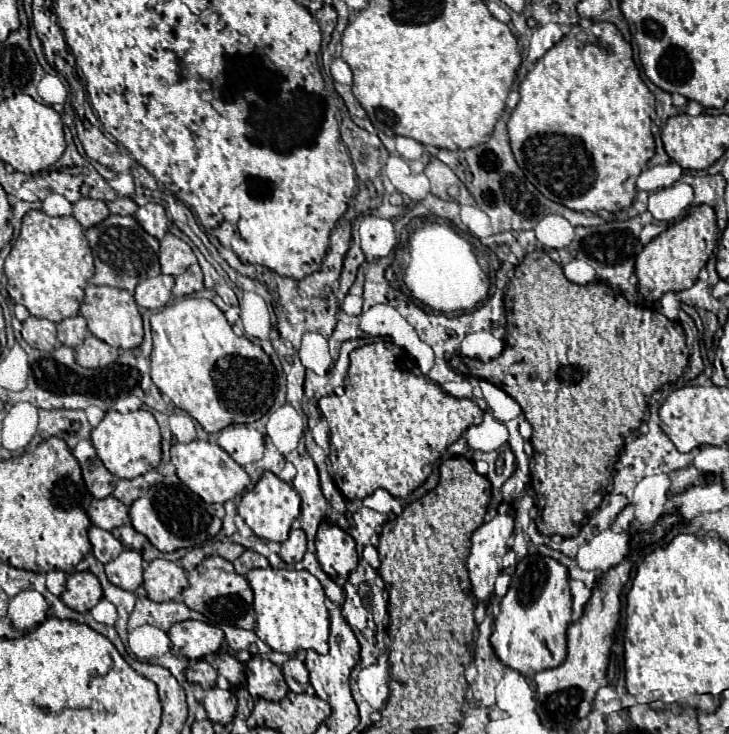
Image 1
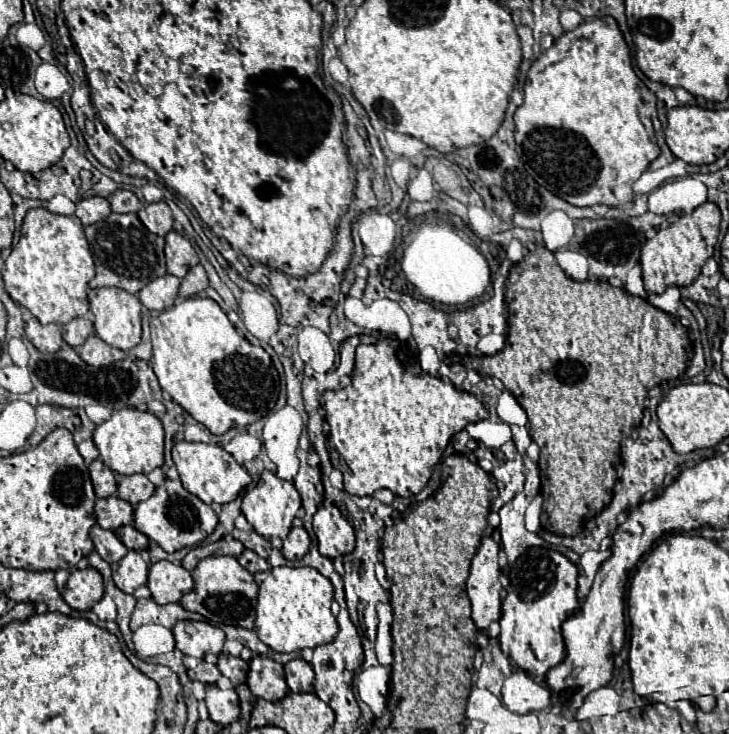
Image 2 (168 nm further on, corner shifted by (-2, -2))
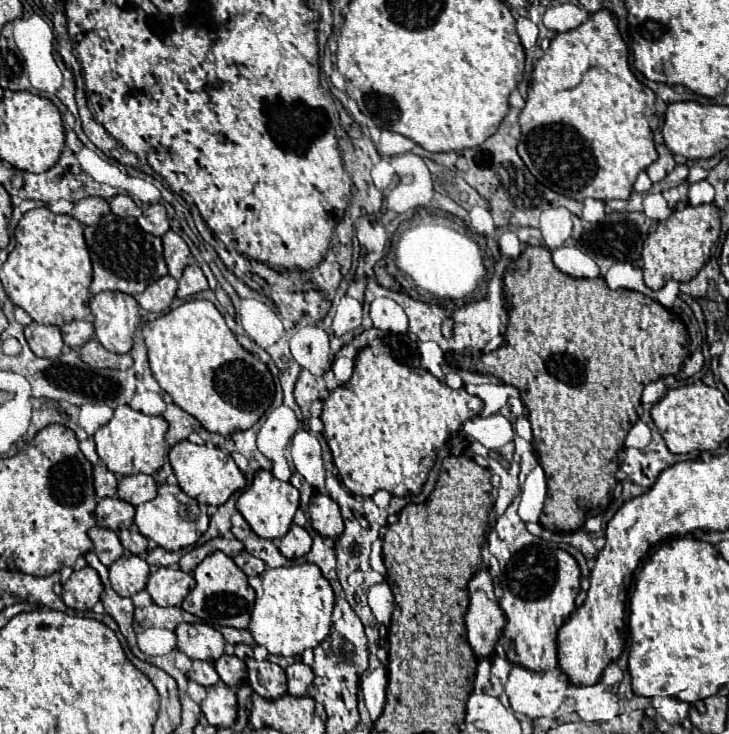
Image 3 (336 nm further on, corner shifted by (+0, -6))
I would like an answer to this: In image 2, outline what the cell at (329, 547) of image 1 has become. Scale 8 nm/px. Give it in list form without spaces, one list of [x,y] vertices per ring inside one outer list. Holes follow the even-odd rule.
[[[322,504],[314,514],[314,534],[318,538],[320,554],[330,560],[350,554],[350,550],[356,546],[354,528],[332,504]]]

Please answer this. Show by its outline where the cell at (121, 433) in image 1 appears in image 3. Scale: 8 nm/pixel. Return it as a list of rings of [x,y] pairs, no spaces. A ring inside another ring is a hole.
[[[118,406],[108,424],[104,424],[96,434],[96,450],[100,460],[108,466],[110,472],[120,476],[130,474],[154,474],[160,470],[168,458],[168,444],[164,440],[168,422],[162,416],[146,416],[132,410],[130,406]]]

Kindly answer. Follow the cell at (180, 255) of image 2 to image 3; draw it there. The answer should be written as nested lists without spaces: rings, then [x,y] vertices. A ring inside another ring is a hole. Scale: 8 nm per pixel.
[[[168,230],[162,236],[162,244],[164,244],[164,258],[168,264],[170,276],[176,280],[182,278],[182,270],[190,264],[196,264],[196,258],[192,256],[188,244],[174,230]]]

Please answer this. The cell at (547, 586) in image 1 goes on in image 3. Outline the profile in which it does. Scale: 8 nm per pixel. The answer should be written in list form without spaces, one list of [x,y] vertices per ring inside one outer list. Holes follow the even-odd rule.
[[[526,546],[506,564],[502,576],[500,608],[506,614],[506,628],[500,644],[510,662],[528,670],[554,670],[558,666],[556,636],[568,616],[576,610],[574,598],[580,592],[578,562],[562,548]]]

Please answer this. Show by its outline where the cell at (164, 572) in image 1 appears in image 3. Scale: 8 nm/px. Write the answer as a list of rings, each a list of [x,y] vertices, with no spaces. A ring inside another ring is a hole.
[[[158,568],[148,578],[148,594],[158,606],[180,606],[180,602],[186,598],[186,594],[194,586],[192,574],[182,572],[180,568]]]

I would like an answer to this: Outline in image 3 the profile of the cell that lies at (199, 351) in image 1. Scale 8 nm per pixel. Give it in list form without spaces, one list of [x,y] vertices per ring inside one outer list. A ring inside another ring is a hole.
[[[188,300],[182,306],[158,316],[156,320],[144,324],[142,328],[144,344],[148,352],[148,362],[152,368],[152,374],[160,388],[168,392],[182,410],[192,414],[208,432],[216,432],[222,436],[228,436],[232,432],[248,430],[252,428],[272,406],[274,400],[274,380],[266,364],[246,352],[236,336],[226,326],[222,314],[216,310],[216,306],[208,300]]]

